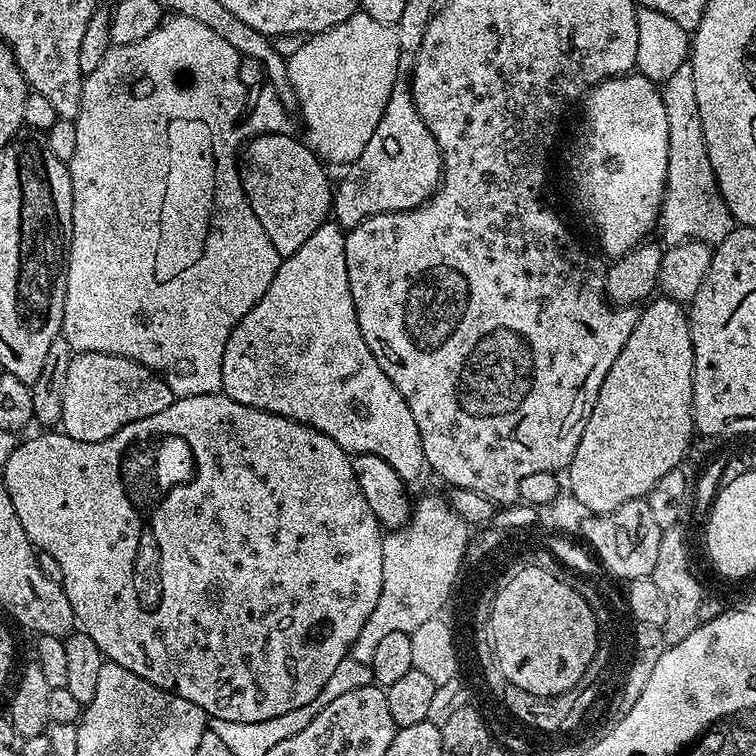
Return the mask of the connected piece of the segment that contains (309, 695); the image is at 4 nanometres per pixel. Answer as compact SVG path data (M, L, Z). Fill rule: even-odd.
M213 394L210 396L181 396L173 399L170 406L166 406L166 410L162 410L162 414L150 414L150 418L138 418L138 422L130 422L126 426L122 426L122 430L118 430L114 434L110 434L110 438L106 438L102 442L78 442L74 438L70 438L68 433L63 430L44 430L41 436L32 436L29 440L21 439L17 443L16 448L10 454L9 458L2 465L2 478L6 482L6 490L10 494L10 502L14 502L14 510L18 514L18 522L22 522L22 530L26 530L26 534L30 538L32 547L50 554L50 558L54 558L54 562L58 562L60 567L59 583L64 589L66 598L70 602L70 606L76 615L76 624L90 638L94 638L94 642L98 642L100 653L103 654L105 661L117 664L118 666L126 666L126 670L130 670L130 674L138 674L138 678L144 678L146 682L153 683L154 686L160 687L164 691L172 692L178 695L179 698L186 698L189 702L194 702L200 706L208 718L212 720L225 720L226 722L266 722L266 718L278 718L278 714L286 714L286 710L298 710L298 706L306 706L306 702L314 702L314 698L318 698L318 694L322 690L322 686L326 686L326 682L330 679L330 674L334 674L334 669L338 667L338 662L342 662L342 658L349 655L352 643L358 638L358 634L362 631L362 626L366 626L366 618L370 618L370 614L374 614L374 606L378 606L378 598L382 594L382 542L385 538L385 533L382 531L382 525L378 517L374 514L374 510L370 510L370 506L366 502L365 496L362 494L362 486L358 486L358 478L354 474L354 466L352 465L352 456L342 450L342 446L338 446L338 442L334 442L334 438L330 438L326 434L322 434L317 428L311 428L309 424L300 424L296 420L290 420L286 416L279 416L273 412L266 410L258 410L250 406L242 406L242 402L234 402L223 394ZM148 430L152 432L170 432L170 434L180 434L184 438L190 440L192 450L196 454L198 466L196 466L196 476L194 480L188 484L188 488L180 488L176 490L160 508L160 512L156 514L156 534L162 546L162 572L164 572L164 604L162 608L154 606L154 610L150 612L138 612L136 600L134 600L134 590L130 584L130 562L132 562L132 550L134 550L134 542L136 542L136 532L138 532L138 524L140 524L140 458L142 458L142 448L140 448L140 436L148 436ZM321 624L324 627L324 633L315 640L314 637L308 636L316 627ZM248 683L254 683L260 688L254 688L258 692L238 692L238 686L248 686Z

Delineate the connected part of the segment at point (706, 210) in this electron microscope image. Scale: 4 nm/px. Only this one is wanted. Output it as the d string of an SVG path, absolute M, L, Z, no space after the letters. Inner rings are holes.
M683 66L663 81L662 95L668 123L668 184L664 188L662 205L663 243L673 246L687 240L699 240L715 246L730 235L734 221L732 211L726 206L716 184L716 175L704 145L702 118L698 114L698 94L694 94L691 67Z

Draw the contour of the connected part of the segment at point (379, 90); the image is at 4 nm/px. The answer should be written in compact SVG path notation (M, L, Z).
M357 10L346 22L309 35L301 49L286 60L288 83L308 131L306 143L321 161L347 166L366 150L366 142L374 138L374 130L382 122L390 90L401 75L399 57L395 27L382 26L370 14Z

